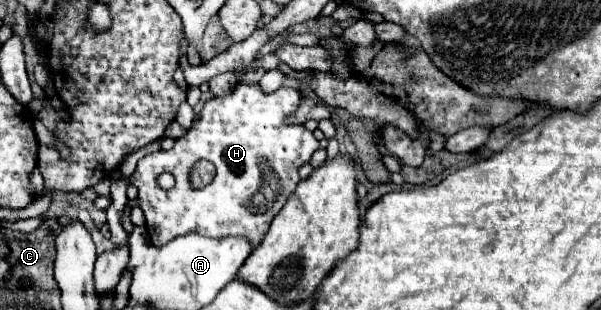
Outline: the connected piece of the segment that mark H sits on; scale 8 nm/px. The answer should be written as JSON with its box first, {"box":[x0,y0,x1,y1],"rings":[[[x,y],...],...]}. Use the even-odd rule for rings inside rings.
{"box":[129,85,319,247],"rings":[[[237,85],[233,93],[227,97],[213,97],[209,99],[199,117],[195,115],[189,133],[175,141],[171,151],[155,151],[139,159],[137,169],[129,181],[139,189],[139,207],[147,219],[147,231],[153,245],[165,245],[177,235],[185,235],[197,231],[205,237],[229,237],[229,235],[245,235],[257,247],[265,233],[271,227],[273,217],[281,211],[289,195],[295,191],[297,183],[301,181],[299,169],[309,163],[311,155],[319,149],[319,141],[307,131],[303,125],[285,125],[285,117],[289,117],[301,101],[301,95],[295,89],[277,89],[275,93],[263,93],[259,85]],[[207,159],[217,167],[215,179],[205,185],[203,189],[193,189],[189,181],[191,167]],[[159,173],[171,173],[175,177],[175,187],[161,189],[157,185]]]}

